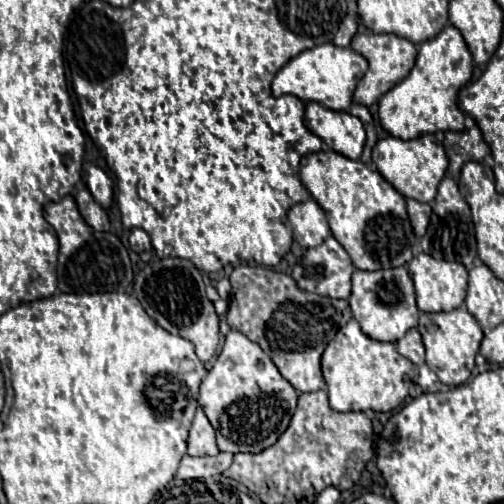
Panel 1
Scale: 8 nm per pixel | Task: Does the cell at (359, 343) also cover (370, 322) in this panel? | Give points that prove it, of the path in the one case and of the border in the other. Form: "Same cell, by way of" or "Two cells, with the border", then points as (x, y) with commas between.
Two cells, with the border (353, 317), (359, 322), (361, 330), (369, 338), (379, 340), (379, 342), (395, 344)

